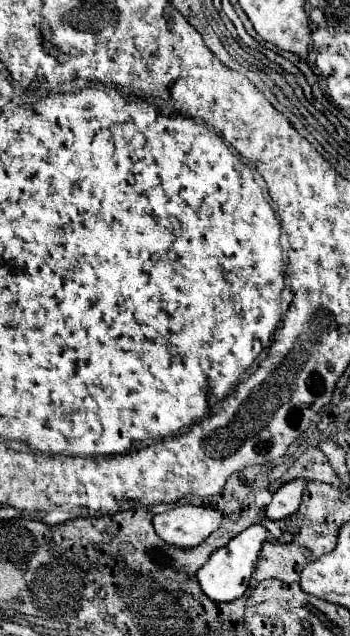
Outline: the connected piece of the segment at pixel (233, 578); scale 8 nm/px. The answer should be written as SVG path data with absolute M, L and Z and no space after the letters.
M251 525L249 529L241 531L235 539L231 539L225 547L215 551L209 561L197 571L197 579L201 583L203 593L215 601L215 603L229 603L233 599L239 599L247 587L249 587L249 577L253 573L257 555L261 551L261 545L267 537L267 529L263 525Z

